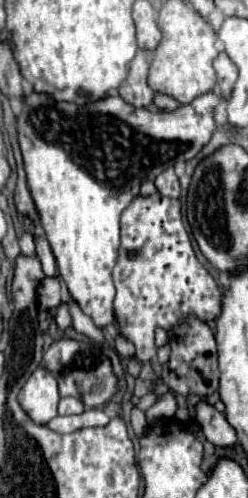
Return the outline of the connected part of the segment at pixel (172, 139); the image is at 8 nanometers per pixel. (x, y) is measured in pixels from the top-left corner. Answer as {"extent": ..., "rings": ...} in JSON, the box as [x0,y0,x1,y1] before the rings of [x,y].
{"extent":[17,91,221,327],"rings":[[[35,91],[21,99],[23,107],[17,115],[17,133],[27,173],[27,185],[39,211],[41,227],[53,247],[59,277],[67,285],[69,295],[79,303],[81,311],[91,315],[97,327],[105,327],[115,319],[115,285],[111,271],[117,261],[119,217],[123,209],[139,195],[143,181],[153,181],[161,171],[173,167],[177,161],[193,159],[201,147],[209,143],[215,131],[213,109],[221,101],[221,97],[209,91],[193,99],[193,103],[177,107],[175,111],[151,113],[149,109],[135,109],[119,95],[105,97],[97,103],[87,103],[81,107],[75,103],[57,103],[51,99],[51,95]]]}

